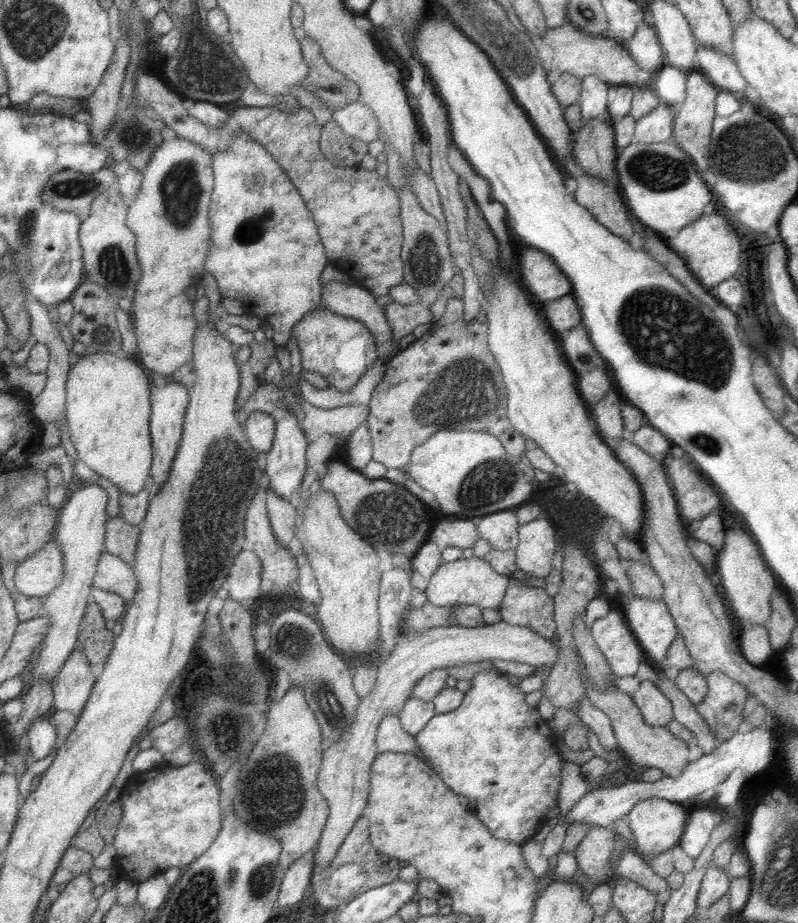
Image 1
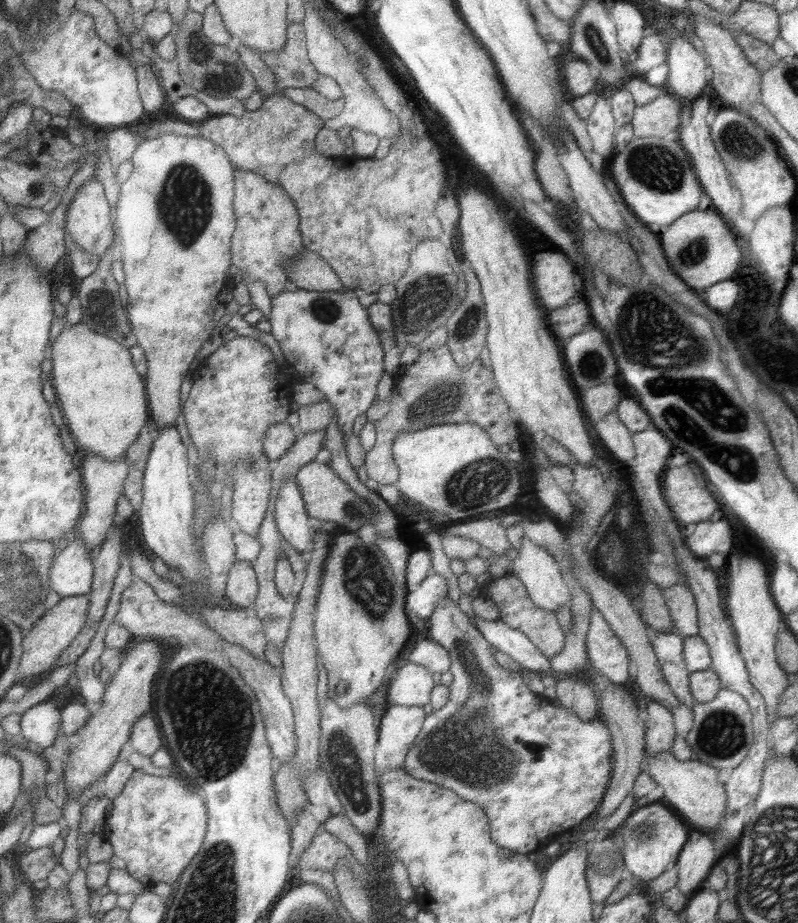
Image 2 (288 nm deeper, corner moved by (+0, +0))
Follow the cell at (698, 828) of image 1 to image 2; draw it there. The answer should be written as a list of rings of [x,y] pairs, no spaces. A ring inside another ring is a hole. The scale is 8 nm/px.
[[[691,830],[689,838],[675,862],[675,866],[677,866],[675,888],[679,888],[679,894],[683,894],[685,898],[695,896],[701,890],[711,868],[717,866],[717,862],[719,862],[719,858],[715,858],[711,838]]]

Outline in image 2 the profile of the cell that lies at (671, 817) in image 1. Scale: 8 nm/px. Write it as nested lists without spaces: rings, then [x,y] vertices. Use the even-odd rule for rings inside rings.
[[[641,804],[623,820],[619,830],[619,846],[623,850],[623,864],[627,872],[631,872],[631,876],[635,876],[641,882],[655,880],[669,866],[675,866],[679,852],[683,850],[689,838],[689,832],[691,830],[683,822],[683,818],[679,818],[667,804]]]

